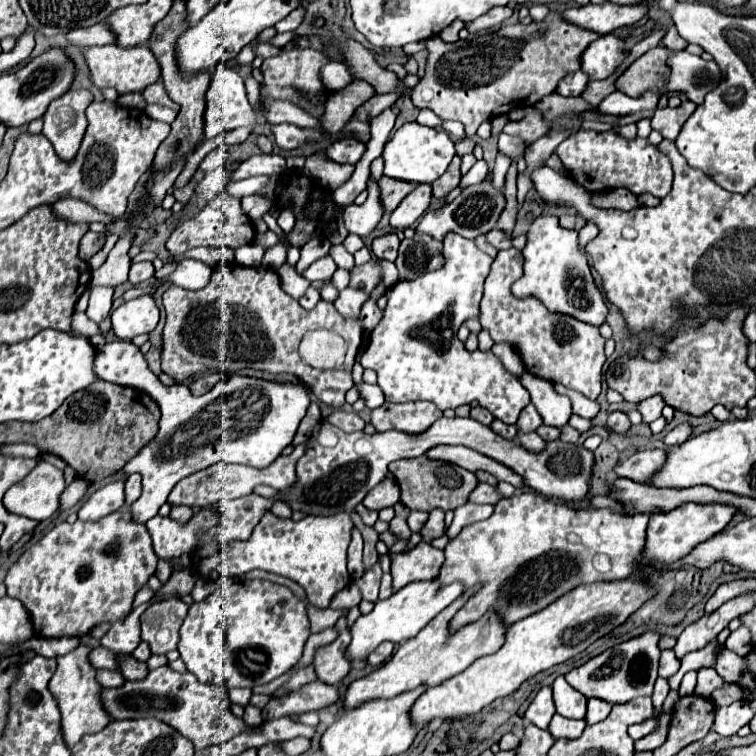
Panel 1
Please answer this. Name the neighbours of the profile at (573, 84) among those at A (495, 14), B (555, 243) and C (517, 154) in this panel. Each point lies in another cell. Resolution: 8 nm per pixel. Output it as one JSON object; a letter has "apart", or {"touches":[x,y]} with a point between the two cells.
{"A":"apart","B":"apart","C":"apart"}

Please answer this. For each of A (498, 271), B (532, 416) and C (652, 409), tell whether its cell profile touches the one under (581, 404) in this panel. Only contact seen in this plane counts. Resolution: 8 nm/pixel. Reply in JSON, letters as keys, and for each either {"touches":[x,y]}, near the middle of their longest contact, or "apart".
{"A":{"touches":[575,390]},"B":"apart","C":"apart"}

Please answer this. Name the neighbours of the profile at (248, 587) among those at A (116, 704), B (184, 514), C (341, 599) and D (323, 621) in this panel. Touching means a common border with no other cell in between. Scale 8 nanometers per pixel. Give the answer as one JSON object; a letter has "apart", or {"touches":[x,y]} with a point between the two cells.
{"A":{"touches":[206,683]},"B":"apart","C":"apart","D":{"touches":[308,616]}}

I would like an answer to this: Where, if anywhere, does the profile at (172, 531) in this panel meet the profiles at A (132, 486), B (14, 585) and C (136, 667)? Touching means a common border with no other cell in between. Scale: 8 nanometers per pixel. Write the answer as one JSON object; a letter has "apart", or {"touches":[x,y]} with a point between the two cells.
{"A":"apart","B":{"touches":[151,542]},"C":"apart"}

